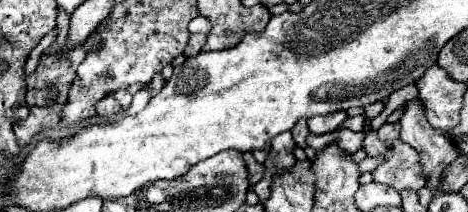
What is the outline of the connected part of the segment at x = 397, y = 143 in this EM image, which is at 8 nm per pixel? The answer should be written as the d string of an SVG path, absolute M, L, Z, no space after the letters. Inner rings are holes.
M367 135L363 143L369 157L375 155L385 157L385 163L373 171L373 179L377 183L391 185L397 191L403 189L419 191L421 187L425 187L425 179L421 175L419 165L419 153L413 147L405 145L401 139L381 141L377 135Z

